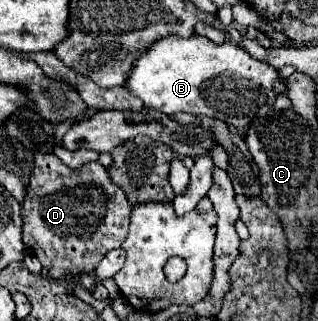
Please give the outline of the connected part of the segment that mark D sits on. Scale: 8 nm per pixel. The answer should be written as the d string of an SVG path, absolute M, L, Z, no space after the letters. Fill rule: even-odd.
M35 155L35 169L23 203L23 241L27 249L41 261L49 277L59 279L67 273L93 273L99 261L105 257L105 253L121 247L121 243L125 241L129 231L129 215L131 203L125 191L119 185L113 185L109 171L101 163L93 161L83 165L81 169L69 169L55 155Z

